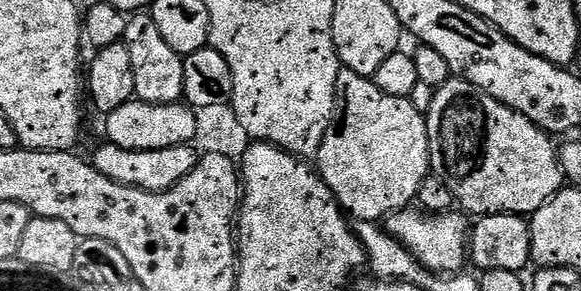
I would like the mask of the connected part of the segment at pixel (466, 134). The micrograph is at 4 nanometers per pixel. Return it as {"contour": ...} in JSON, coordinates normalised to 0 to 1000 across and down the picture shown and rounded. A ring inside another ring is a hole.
{"contour":[[[776,261],[768,285],[752,299],[744,371],[730,402],[740,485],[740,581],[757,619],[764,619],[764,632],[771,632],[771,646],[778,646],[783,698],[804,739],[917,742],[928,715],[943,701],[943,687],[950,687],[969,653],[971,601],[967,570],[960,560],[962,505],[955,478],[916,426],[909,399],[861,357],[861,344],[840,330],[797,268]]]}

